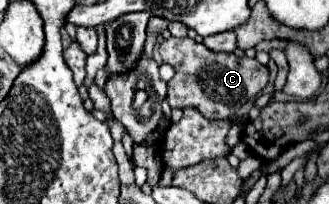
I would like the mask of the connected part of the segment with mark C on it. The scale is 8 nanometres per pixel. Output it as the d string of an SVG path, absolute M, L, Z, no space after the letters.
M192 38L164 40L160 44L160 56L162 62L174 68L174 78L168 82L170 108L184 110L192 106L198 108L198 112L208 120L232 116L248 100L254 100L256 94L260 94L260 90L268 84L268 68L256 58L236 58L234 54L210 52L204 44L194 42Z

